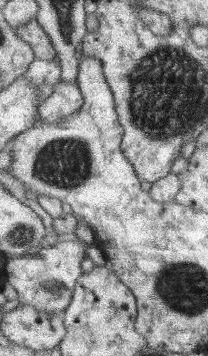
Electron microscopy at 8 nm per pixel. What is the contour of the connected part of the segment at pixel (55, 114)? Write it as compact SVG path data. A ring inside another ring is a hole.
M61 80L53 87L54 92L40 103L40 124L56 125L63 119L67 120L69 115L78 114L83 108L84 95L77 83Z

